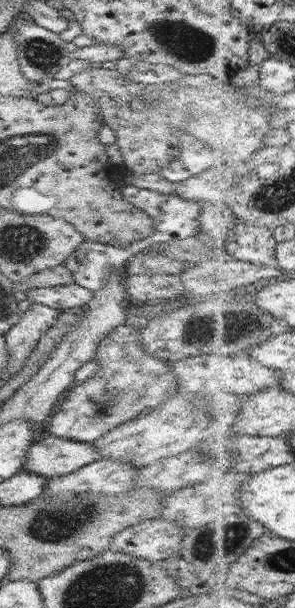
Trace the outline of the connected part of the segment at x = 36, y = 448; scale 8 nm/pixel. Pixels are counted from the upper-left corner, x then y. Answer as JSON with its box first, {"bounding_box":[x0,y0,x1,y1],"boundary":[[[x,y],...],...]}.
{"bounding_box":[22,434,99,480],"boundary":[[[53,434],[46,439],[33,443],[27,451],[22,470],[44,476],[49,480],[51,477],[74,472],[99,458],[98,450],[94,442],[79,442],[70,438],[59,438]]]}

